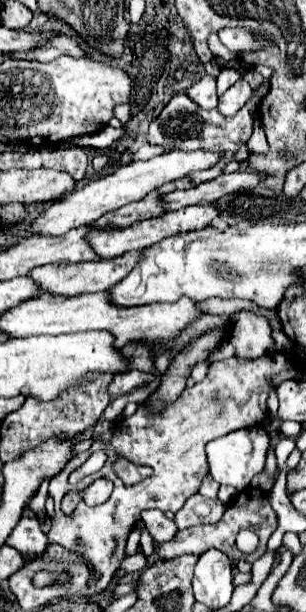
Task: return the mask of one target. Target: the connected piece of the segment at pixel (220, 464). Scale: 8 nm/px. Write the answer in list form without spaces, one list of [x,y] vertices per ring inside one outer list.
[[[245,428],[229,432],[221,438],[215,438],[207,444],[207,458],[209,458],[209,474],[219,484],[229,484],[235,488],[245,488],[251,484],[251,478],[259,474],[265,466],[265,454],[269,448],[269,434],[261,428]]]

